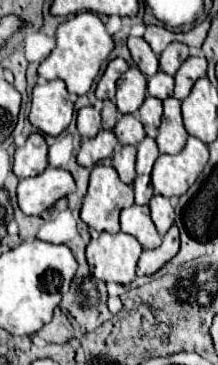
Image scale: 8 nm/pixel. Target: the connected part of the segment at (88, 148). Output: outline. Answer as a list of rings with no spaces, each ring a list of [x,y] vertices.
[[[101,130],[95,138],[83,140],[81,150],[77,154],[77,162],[81,166],[93,168],[97,162],[109,158],[117,146],[119,146],[119,140],[117,140],[115,132],[113,130]]]

